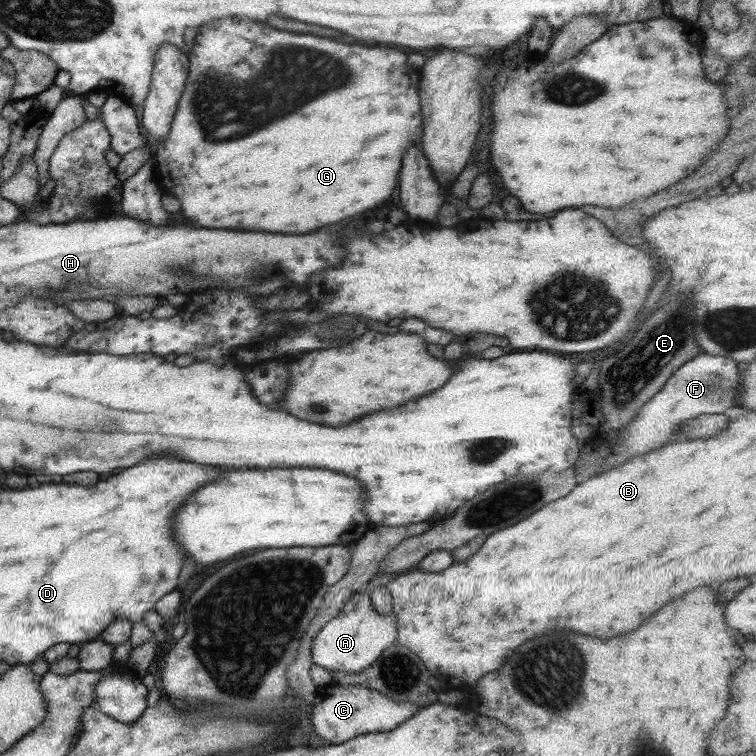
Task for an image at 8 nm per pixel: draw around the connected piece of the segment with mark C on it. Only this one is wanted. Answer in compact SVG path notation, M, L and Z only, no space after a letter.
M323 686L311 700L311 726L315 734L325 742L341 744L354 736L365 733L390 731L401 725L406 718L413 716L421 706L413 706L407 702L391 702L389 698L381 696L380 692L367 690L361 686L347 686L347 688L327 688Z

